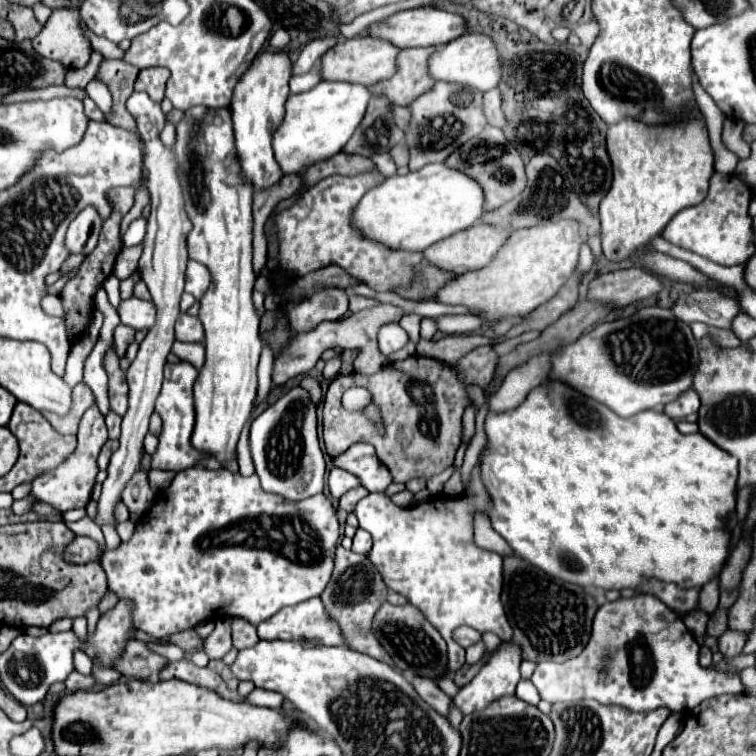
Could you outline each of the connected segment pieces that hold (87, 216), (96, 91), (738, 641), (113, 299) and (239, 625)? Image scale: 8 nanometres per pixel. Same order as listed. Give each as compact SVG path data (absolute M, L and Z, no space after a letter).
M86 206L66 232L66 246L72 254L88 254L98 244L98 236L102 230L102 218L94 206Z
M88 82L88 96L98 104L98 108L104 112L104 114L112 114L112 96L108 92L108 88L102 84L102 82Z
M726 630L722 636L720 636L720 654L724 656L724 660L732 660L736 656L742 654L742 648L746 644L746 636L744 634L738 634L738 632L732 632L732 630Z
M110 274L106 280L104 280L104 290L108 292L108 300L110 300L110 304L114 306L114 308L118 308L120 306L120 294L118 294L118 278L114 276L114 274Z
M234 618L232 620L232 646L236 650L242 648L250 648L258 642L256 636L256 626L252 626L250 622L244 622L242 618Z

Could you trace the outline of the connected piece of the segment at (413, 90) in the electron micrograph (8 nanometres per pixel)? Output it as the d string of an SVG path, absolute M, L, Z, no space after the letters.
M408 48L398 56L398 72L384 82L372 86L372 94L384 94L392 104L408 106L420 94L426 94L436 84L428 78L428 54L432 48Z

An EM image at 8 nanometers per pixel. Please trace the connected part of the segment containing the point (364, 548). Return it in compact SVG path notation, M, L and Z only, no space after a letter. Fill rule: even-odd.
M358 528L356 536L354 536L354 542L352 542L352 550L360 552L360 554L368 554L370 548L372 548L372 536L366 530Z

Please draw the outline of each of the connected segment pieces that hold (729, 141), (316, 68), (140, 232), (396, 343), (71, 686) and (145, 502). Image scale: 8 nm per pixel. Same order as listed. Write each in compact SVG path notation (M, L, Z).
M724 120L724 132L722 132L722 140L726 144L728 150L732 150L734 154L738 154L738 158L748 158L750 156L750 146L742 140L742 130L744 130L744 122L740 120Z
M318 62L318 64L314 64L310 72L290 78L290 92L292 92L292 94L306 92L306 90L314 88L318 82L322 82L322 66L320 66L320 62Z
M138 218L130 224L128 232L124 234L124 246L138 246L144 238L144 230L146 230L146 220Z
M386 324L378 330L378 346L384 356L400 350L408 342L408 334L398 324Z
M72 672L68 678L66 678L66 690L68 692L76 692L76 690L86 690L86 688L92 688L94 686L94 678L92 676L84 676L80 672Z
M138 470L132 476L132 480L122 492L122 502L128 506L132 522L138 522L144 516L144 512L148 512L148 508L154 502L154 492L148 486L148 474L144 470Z

